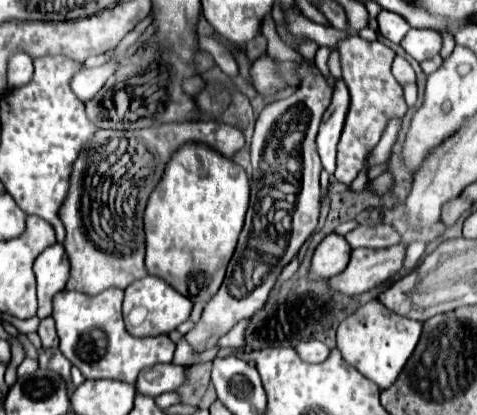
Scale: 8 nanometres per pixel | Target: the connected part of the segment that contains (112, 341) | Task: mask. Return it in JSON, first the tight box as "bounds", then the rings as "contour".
{"bounds":[53,290,175,382],"contour":[[[61,290],[53,298],[53,320],[57,324],[57,336],[59,336],[59,350],[65,354],[65,358],[81,370],[85,378],[113,378],[113,380],[125,380],[135,382],[137,374],[143,368],[151,368],[155,364],[167,364],[173,360],[175,344],[169,340],[169,336],[147,336],[147,338],[135,338],[127,332],[121,316],[121,304],[123,304],[123,290],[105,290],[97,296],[85,296],[79,292],[65,292]]]}

